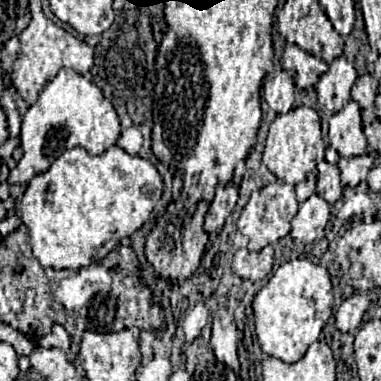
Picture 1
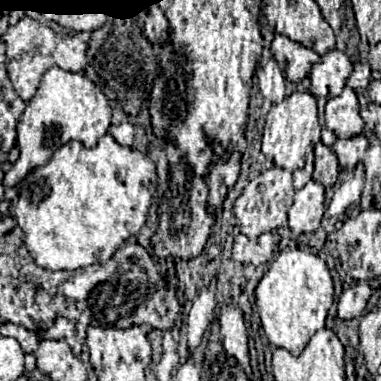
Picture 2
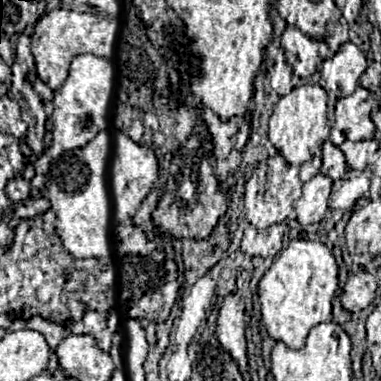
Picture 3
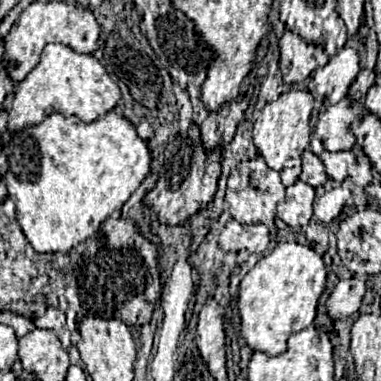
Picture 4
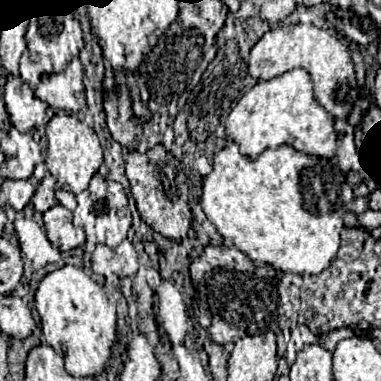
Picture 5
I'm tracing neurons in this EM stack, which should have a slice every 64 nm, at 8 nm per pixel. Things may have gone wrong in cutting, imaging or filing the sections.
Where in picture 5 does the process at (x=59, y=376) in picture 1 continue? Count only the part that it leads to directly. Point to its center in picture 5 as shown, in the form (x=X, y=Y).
(x=312, y=371)

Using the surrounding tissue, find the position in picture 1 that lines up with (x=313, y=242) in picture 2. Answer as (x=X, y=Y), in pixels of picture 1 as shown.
(x=315, y=251)

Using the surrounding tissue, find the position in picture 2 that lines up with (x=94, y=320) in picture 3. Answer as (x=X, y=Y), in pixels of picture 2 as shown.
(x=65, y=327)

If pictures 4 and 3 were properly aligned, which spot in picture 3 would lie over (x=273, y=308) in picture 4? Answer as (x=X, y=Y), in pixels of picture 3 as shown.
(x=291, y=304)

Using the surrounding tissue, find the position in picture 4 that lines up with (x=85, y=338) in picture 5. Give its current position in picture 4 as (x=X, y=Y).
(x=266, y=315)

